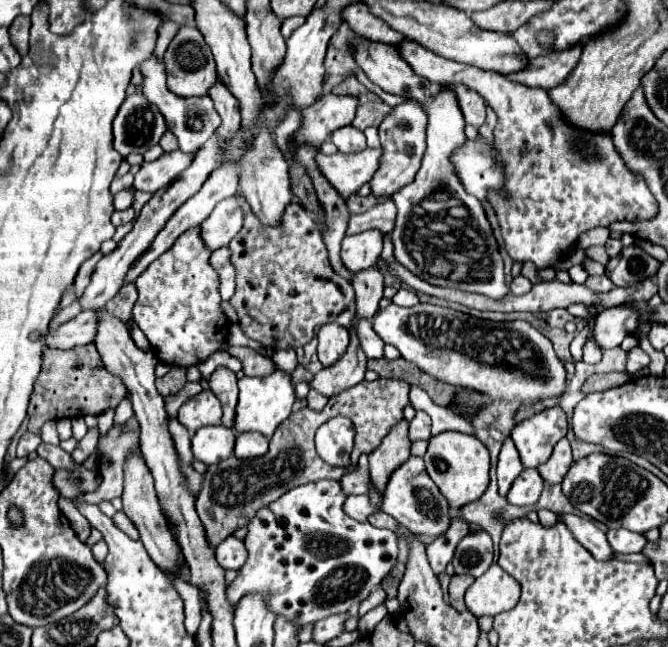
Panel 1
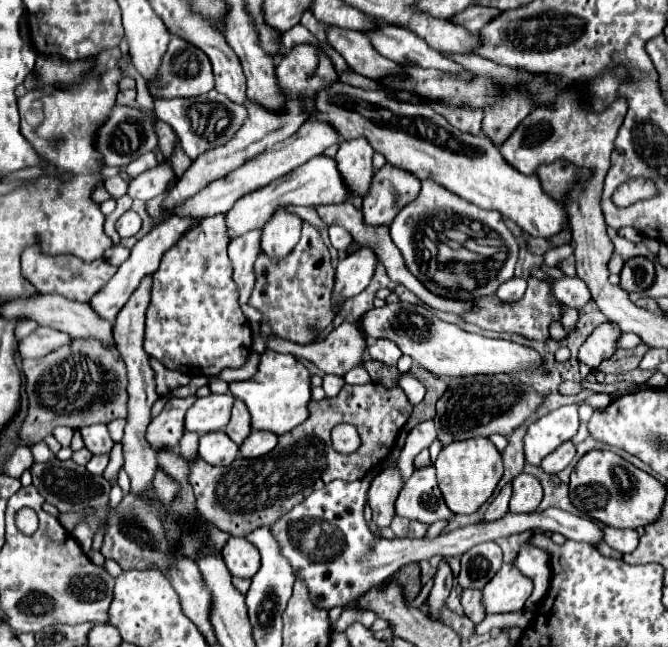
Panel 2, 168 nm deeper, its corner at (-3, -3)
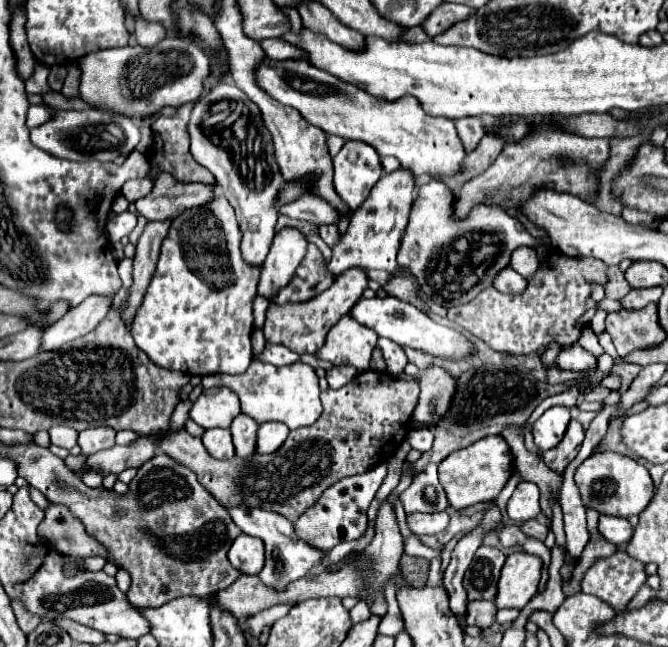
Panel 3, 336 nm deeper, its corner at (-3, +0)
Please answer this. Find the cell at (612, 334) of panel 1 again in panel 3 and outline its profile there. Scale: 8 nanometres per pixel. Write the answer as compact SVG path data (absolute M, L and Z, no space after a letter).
M575 344L575 346L569 346L569 348L559 352L555 366L559 370L569 370L569 372L587 372L587 370L593 370L597 366L597 360L585 348Z

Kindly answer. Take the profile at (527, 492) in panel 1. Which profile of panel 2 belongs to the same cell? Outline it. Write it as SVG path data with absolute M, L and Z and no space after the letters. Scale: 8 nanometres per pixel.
M521 473L513 479L513 497L509 503L509 511L531 513L539 507L541 497L543 497L543 487L539 479L529 473Z

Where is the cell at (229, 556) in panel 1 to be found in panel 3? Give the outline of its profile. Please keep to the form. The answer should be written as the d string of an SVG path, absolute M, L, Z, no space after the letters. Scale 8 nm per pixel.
M245 534L237 536L229 550L229 560L241 574L259 574L265 564L263 542Z

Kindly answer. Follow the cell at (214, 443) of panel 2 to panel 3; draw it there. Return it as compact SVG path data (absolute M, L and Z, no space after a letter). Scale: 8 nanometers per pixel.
M223 428L205 430L203 444L205 444L207 452L217 460L231 460L235 456L235 448L233 448L229 430L223 430Z

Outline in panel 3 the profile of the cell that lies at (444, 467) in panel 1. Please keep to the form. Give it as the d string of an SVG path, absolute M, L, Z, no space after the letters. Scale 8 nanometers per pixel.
M487 436L481 438L479 442L457 450L455 454L449 454L441 464L439 464L439 482L447 494L449 504L455 510L479 504L479 502L489 502L499 496L503 486L513 474L513 456L511 450L505 442L503 436Z

